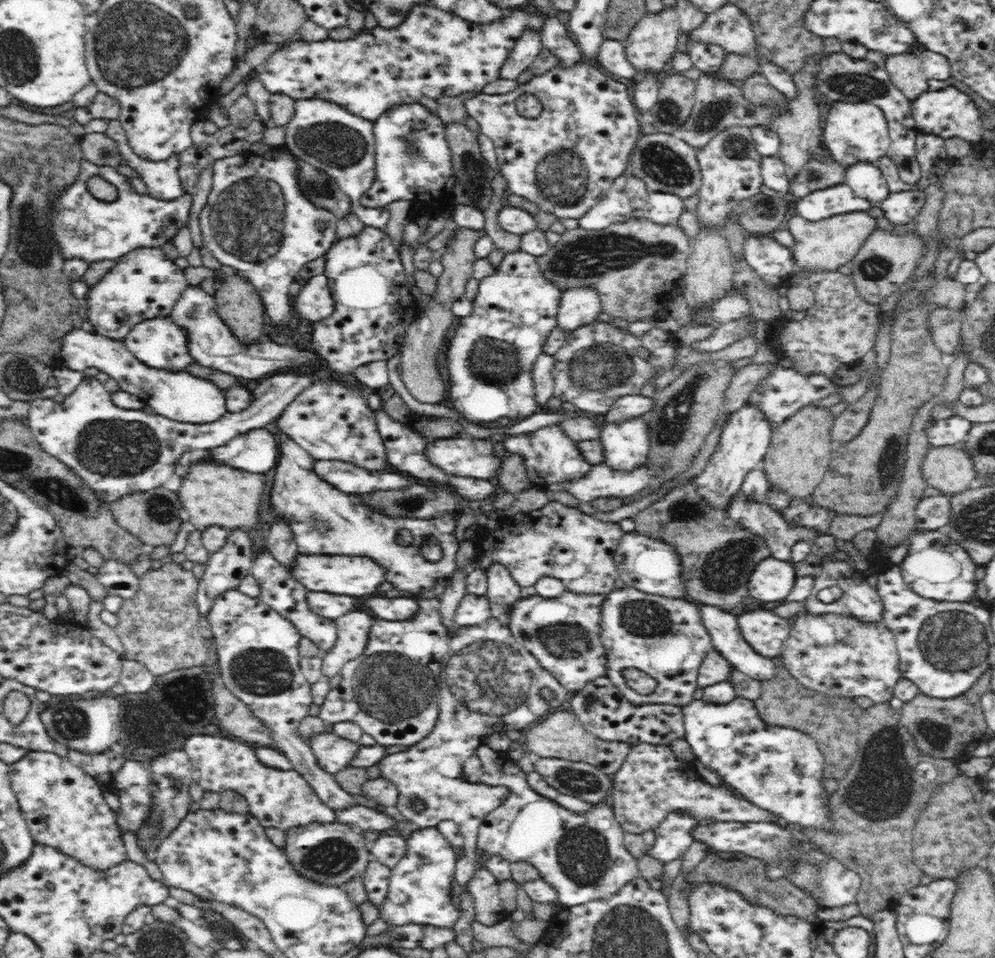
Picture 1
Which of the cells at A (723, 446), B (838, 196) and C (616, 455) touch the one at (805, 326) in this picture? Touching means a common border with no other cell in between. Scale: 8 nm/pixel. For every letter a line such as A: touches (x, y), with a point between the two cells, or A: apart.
A: apart
B: apart
C: apart

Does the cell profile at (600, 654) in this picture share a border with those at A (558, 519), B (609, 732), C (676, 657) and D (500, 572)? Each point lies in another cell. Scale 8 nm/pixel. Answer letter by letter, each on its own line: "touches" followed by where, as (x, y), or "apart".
A: touches (586, 593)
B: touches (589, 683)
C: touches (601, 636)
D: touches (512, 611)

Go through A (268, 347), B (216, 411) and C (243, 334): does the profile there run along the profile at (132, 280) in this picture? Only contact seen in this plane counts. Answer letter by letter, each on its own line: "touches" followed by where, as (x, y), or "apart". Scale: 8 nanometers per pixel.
A: touches (177, 300)
B: touches (107, 336)
C: apart

